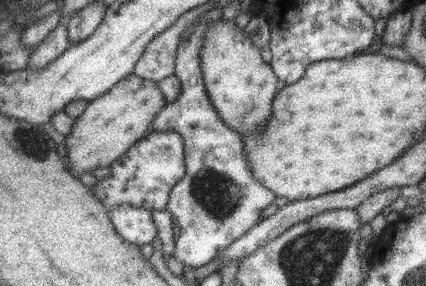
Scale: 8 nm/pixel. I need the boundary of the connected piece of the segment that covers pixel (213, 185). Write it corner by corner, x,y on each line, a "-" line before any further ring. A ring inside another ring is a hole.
209,23
197,24
185,41
179,41
177,45
174,75
181,83
181,94
161,106
161,110
153,116
149,124
148,132
153,131
175,131
181,135
184,144
184,174
177,183
169,190
169,200
165,210
175,218
179,228
179,235
174,241
173,258
179,260
183,266
195,268
211,262
217,257
233,240
237,240
259,219
261,211
273,204
276,197
268,188
265,188
249,171
245,155
243,155
243,141
240,135
233,132
219,115
209,100
201,78
201,40
205,30
209,30

